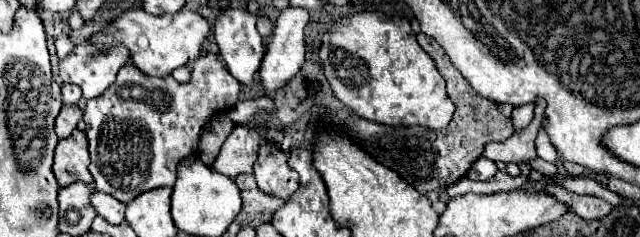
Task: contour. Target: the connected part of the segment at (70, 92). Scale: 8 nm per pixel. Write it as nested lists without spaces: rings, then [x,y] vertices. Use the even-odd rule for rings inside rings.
[[[63,84],[61,92],[63,92],[63,104],[77,104],[81,98],[81,88],[77,88],[75,84]]]

